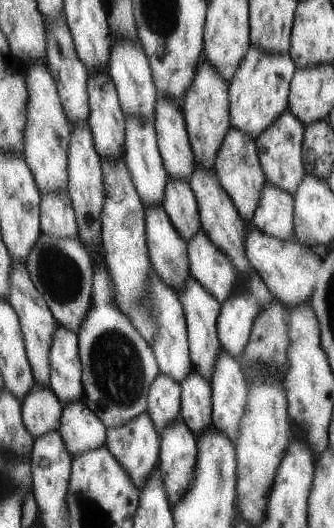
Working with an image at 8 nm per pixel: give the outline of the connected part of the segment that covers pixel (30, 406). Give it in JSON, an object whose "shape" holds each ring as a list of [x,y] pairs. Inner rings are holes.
{"shape":[[[33,382],[19,404],[22,422],[32,438],[58,428],[62,405],[49,386]]]}

